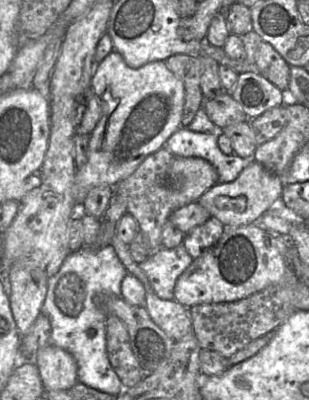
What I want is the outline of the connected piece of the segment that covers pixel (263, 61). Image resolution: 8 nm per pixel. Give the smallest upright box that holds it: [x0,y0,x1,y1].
[254,40,290,94]

